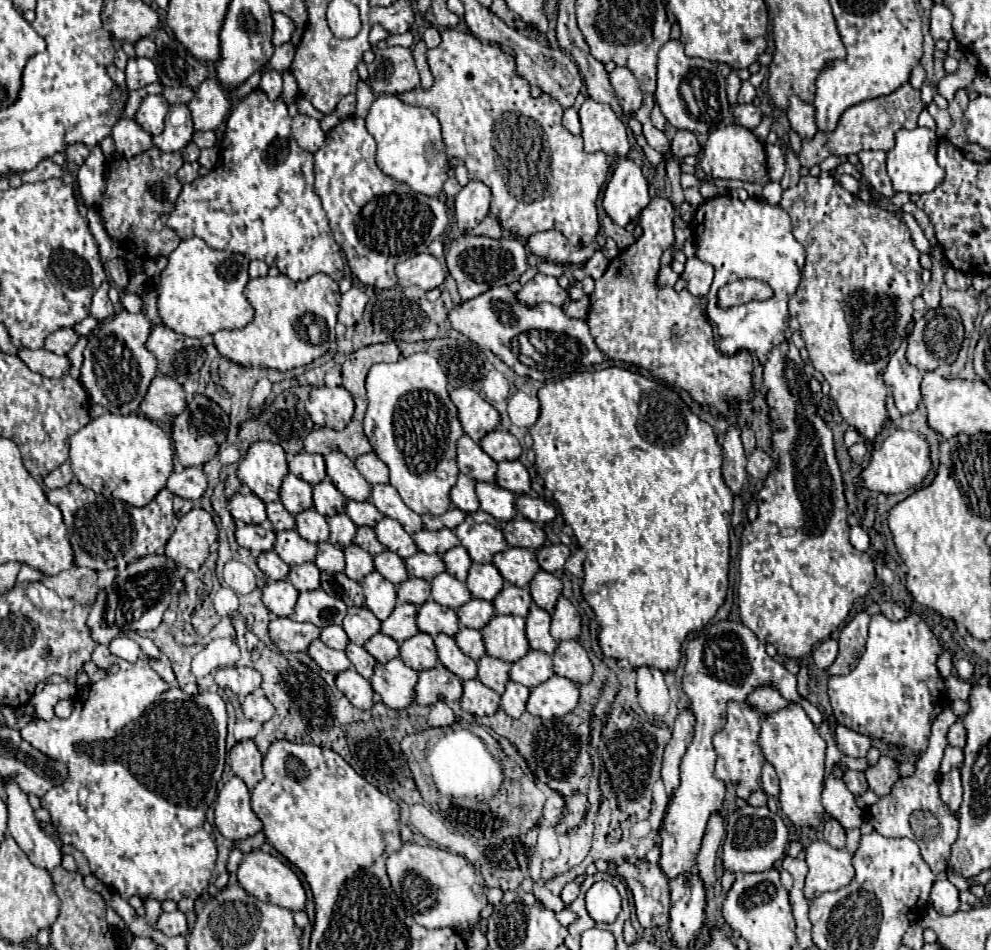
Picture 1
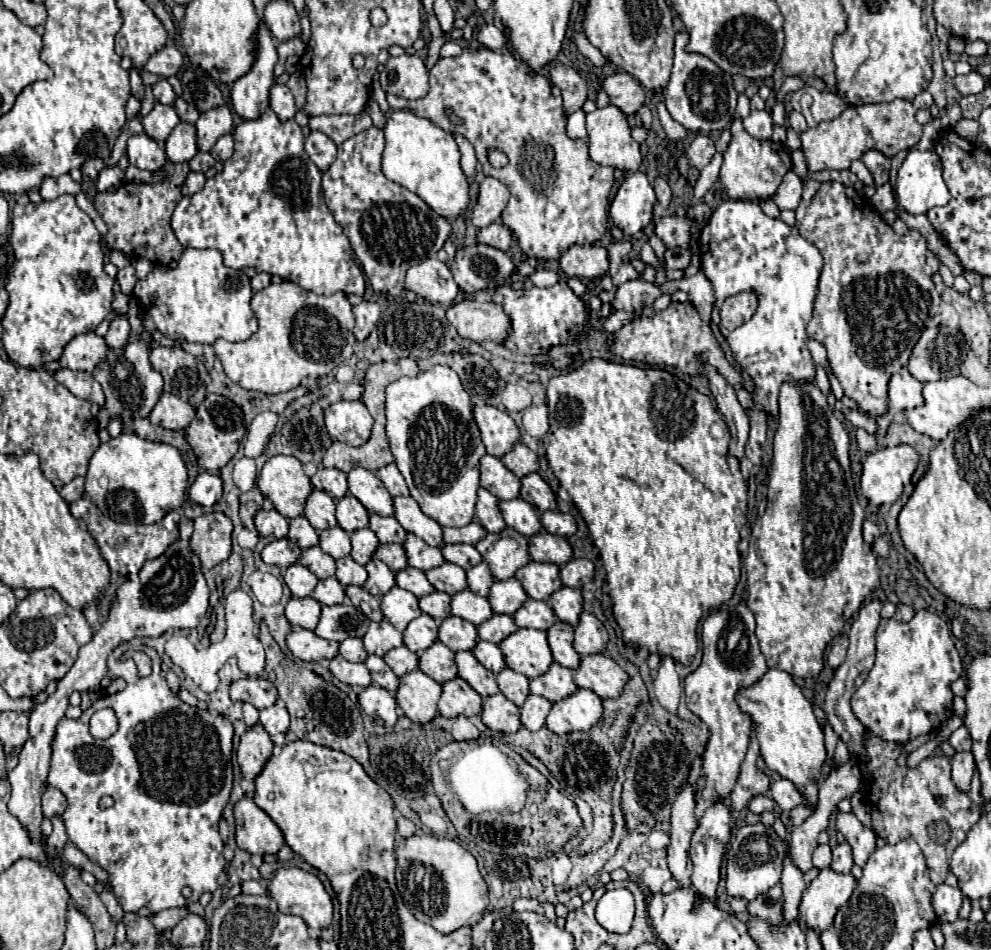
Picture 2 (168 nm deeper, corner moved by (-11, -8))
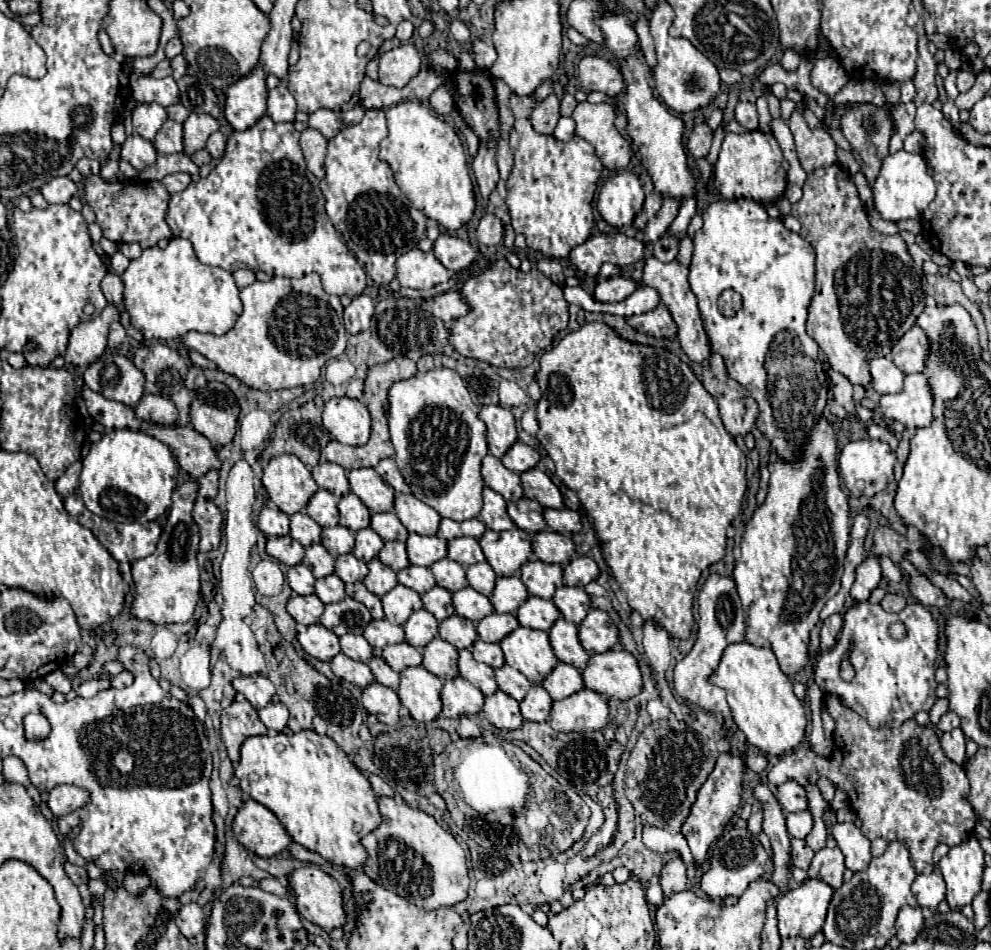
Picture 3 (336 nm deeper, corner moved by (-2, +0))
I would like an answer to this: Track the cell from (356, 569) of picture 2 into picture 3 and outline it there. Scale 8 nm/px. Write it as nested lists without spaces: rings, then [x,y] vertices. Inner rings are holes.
[[[343,554],[337,558],[335,564],[335,574],[343,580],[343,582],[359,582],[367,576],[369,568],[365,562],[357,560],[353,554]]]

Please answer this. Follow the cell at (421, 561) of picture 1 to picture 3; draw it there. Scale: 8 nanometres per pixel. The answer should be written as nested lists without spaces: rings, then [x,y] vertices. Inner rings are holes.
[[[443,558],[439,562],[435,562],[431,566],[431,572],[435,574],[435,580],[441,588],[447,588],[451,592],[463,590],[467,586],[467,576],[465,576],[465,568],[451,560],[451,558]]]

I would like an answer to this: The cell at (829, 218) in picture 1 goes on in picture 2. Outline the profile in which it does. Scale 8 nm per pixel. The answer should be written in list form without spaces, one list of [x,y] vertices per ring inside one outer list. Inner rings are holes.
[[[824,182],[812,200],[799,203],[795,215],[798,232],[812,242],[824,258],[814,316],[806,326],[806,334],[824,344],[830,368],[840,380],[844,394],[854,400],[864,414],[882,416],[888,410],[890,376],[900,370],[904,362],[902,352],[912,352],[926,322],[938,310],[934,308],[934,284],[924,276],[926,238],[918,230],[908,230],[908,234],[898,236],[868,202],[860,200],[852,188],[840,182]]]

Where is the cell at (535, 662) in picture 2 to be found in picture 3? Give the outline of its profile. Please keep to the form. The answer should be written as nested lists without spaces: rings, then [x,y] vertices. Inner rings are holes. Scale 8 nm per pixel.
[[[519,626],[503,638],[499,646],[505,654],[505,662],[535,684],[543,682],[543,678],[547,678],[547,674],[551,674],[551,670],[559,664],[555,652],[551,650],[549,634],[541,630]]]

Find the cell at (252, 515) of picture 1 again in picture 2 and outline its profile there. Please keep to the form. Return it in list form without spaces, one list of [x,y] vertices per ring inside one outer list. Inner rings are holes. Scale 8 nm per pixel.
[[[260,510],[254,516],[254,524],[256,530],[260,532],[260,536],[276,540],[276,538],[284,538],[288,532],[288,520],[284,516],[280,516],[276,510]]]

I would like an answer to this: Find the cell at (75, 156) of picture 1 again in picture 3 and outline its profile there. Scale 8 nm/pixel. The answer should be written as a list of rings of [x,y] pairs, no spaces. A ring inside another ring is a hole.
[[[81,158],[75,166],[85,178],[91,176],[91,174],[99,174],[99,162],[97,160],[91,160],[91,158]]]

